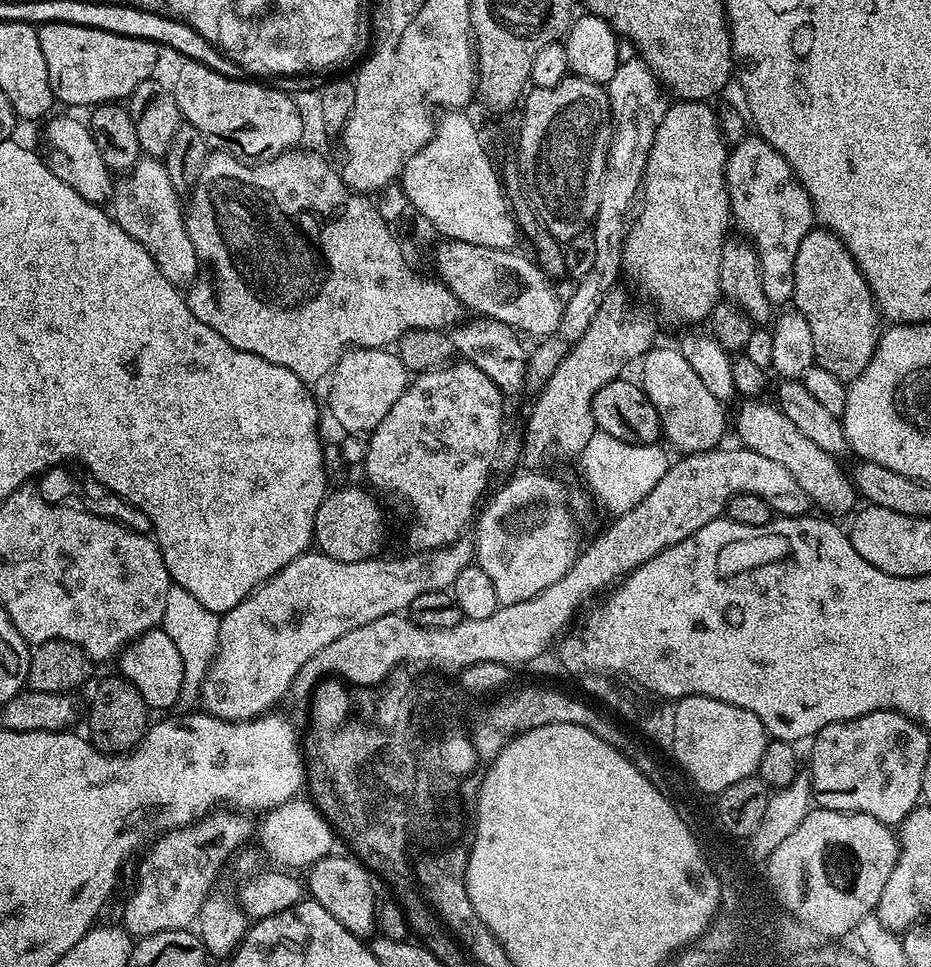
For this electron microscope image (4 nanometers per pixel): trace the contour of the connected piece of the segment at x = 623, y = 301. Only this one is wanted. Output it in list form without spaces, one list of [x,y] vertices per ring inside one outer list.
[[[609,290],[605,293],[601,305],[598,306],[598,312],[590,322],[589,329],[582,334],[582,338],[576,344],[571,345],[569,352],[562,358],[561,364],[535,397],[536,405],[533,406],[532,413],[524,424],[522,460],[524,458],[528,463],[525,465],[540,466],[543,460],[548,460],[551,456],[579,457],[580,452],[586,450],[586,442],[590,442],[592,435],[598,431],[592,413],[594,394],[598,394],[598,390],[602,390],[606,382],[617,379],[623,373],[620,371],[631,360],[639,361],[644,353],[653,347],[651,314],[638,308],[626,293],[616,291]]]

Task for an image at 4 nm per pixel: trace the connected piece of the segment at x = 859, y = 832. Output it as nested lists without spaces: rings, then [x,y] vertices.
[[[817,807],[802,818],[794,834],[790,834],[782,846],[784,850],[792,848],[792,852],[774,850],[774,854],[768,856],[772,862],[772,884],[776,884],[776,892],[784,892],[784,904],[792,904],[804,920],[812,920],[817,929],[828,935],[846,934],[854,930],[862,918],[875,913],[882,890],[886,890],[890,870],[894,870],[900,853],[897,833],[889,825],[878,822],[878,818],[870,818],[870,814]]]

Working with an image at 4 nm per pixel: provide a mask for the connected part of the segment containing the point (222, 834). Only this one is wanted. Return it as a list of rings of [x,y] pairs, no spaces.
[[[209,814],[203,820],[193,820],[184,828],[175,828],[173,832],[163,833],[151,841],[150,847],[143,853],[144,861],[141,862],[140,873],[136,876],[136,885],[133,886],[132,893],[124,904],[122,927],[132,938],[158,934],[166,930],[188,930],[199,921],[202,902],[213,891],[212,883],[215,882],[216,875],[223,870],[224,863],[228,859],[229,863],[247,845],[244,843],[254,836],[251,815],[216,815],[220,814]]]

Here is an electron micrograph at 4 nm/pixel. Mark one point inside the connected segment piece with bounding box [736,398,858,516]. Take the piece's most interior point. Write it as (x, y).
(765, 429)

